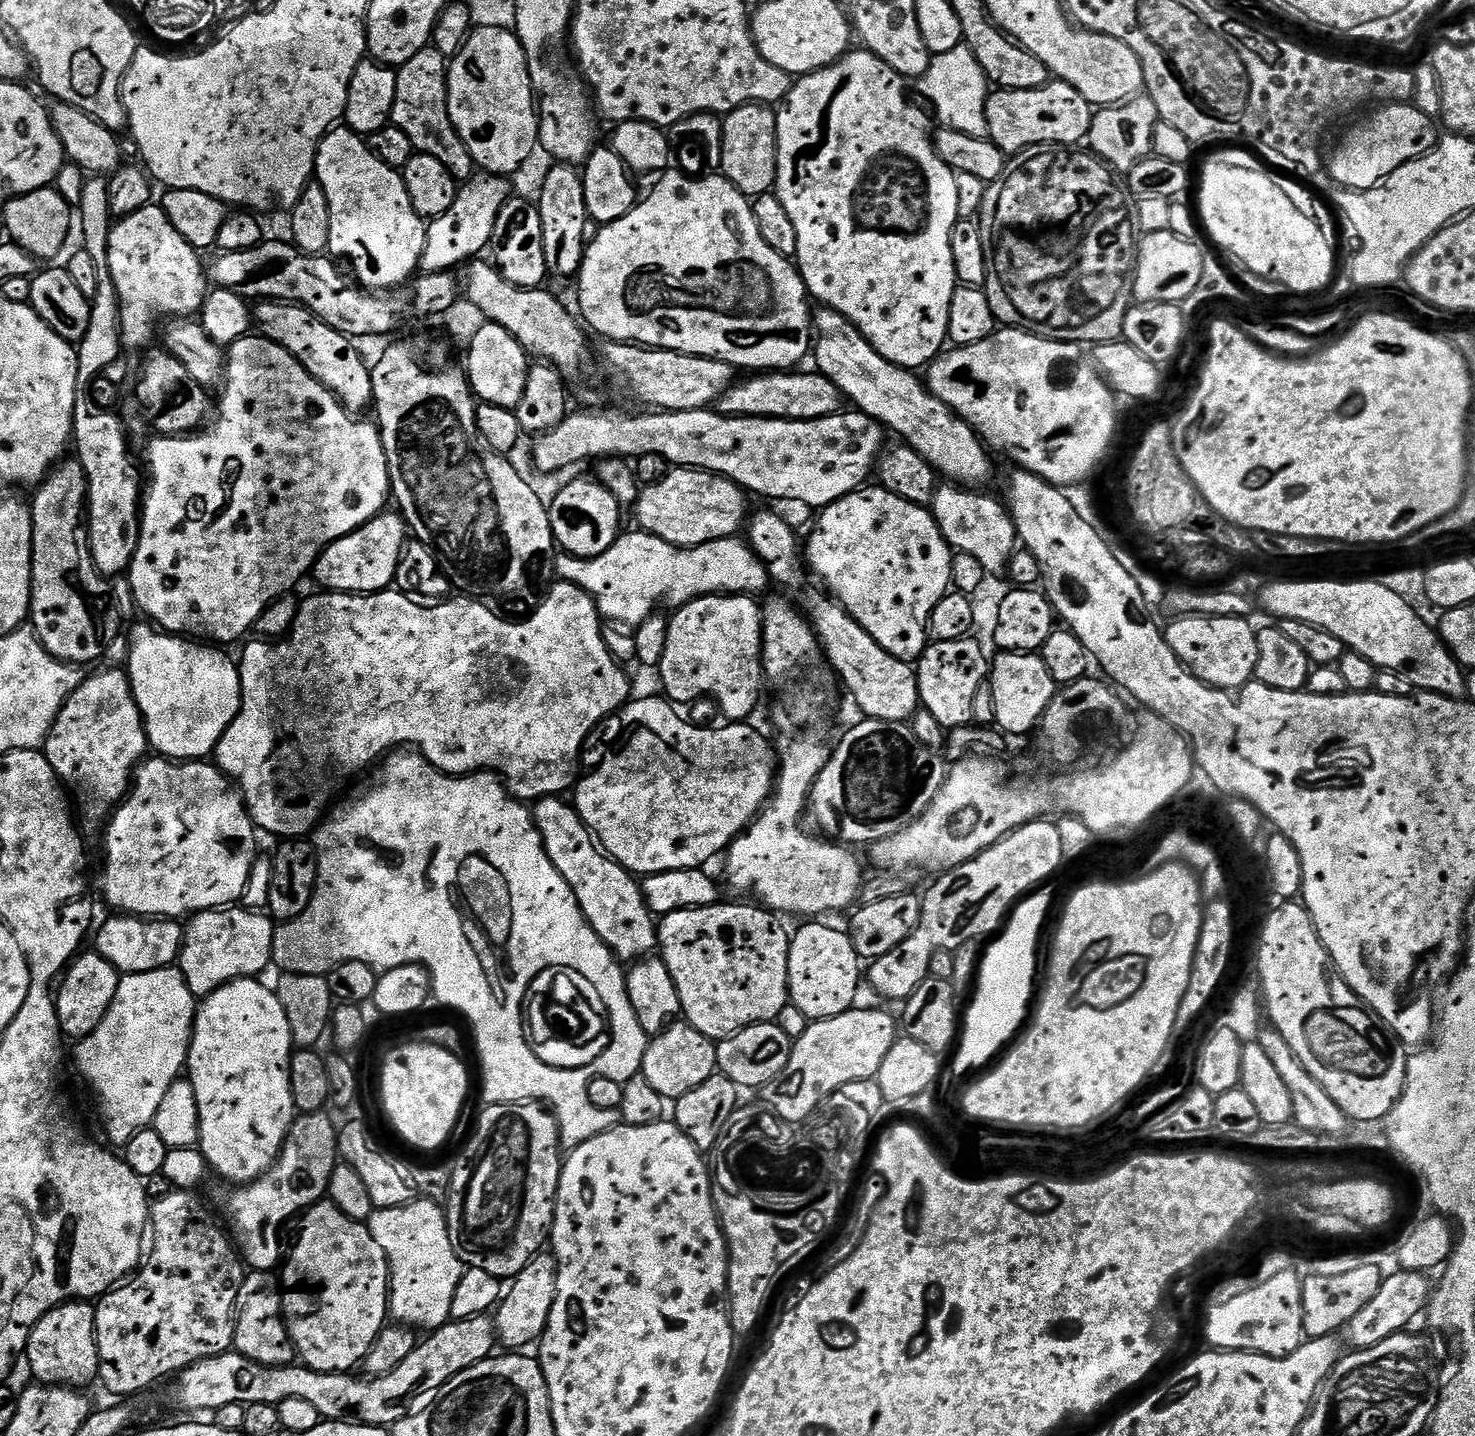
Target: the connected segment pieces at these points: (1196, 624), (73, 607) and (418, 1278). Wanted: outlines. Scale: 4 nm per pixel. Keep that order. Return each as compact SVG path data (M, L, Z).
M1180 616L1166 628L1166 639L1181 664L1203 684L1211 688L1239 690L1255 677L1258 662L1257 629L1248 623L1247 619L1238 616Z
M75 458L61 459L56 467L52 469L47 479L35 489L35 492L36 497L31 497L30 500L30 507L32 509L32 610L30 613L30 627L35 630L36 636L42 642L44 649L64 664L75 664L77 666L92 664L115 642L116 635L120 632L122 617L117 601L114 599L113 585L94 566L92 555L90 554L88 525L86 523L86 505L88 503L88 479L86 479L86 470L82 470L80 461Z
M417 1198L397 1208L378 1208L366 1222L374 1242L388 1262L388 1310L397 1325L413 1330L435 1330L447 1324L448 1299L466 1265L450 1246L445 1209L432 1200Z

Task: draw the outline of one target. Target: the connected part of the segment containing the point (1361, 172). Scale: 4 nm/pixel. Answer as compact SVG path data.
M1388 102L1365 124L1360 124L1332 152L1332 161L1327 161L1329 172L1341 188L1354 192L1365 192L1377 188L1386 177L1394 174L1398 166L1414 162L1436 147L1437 121L1429 113L1416 108L1412 102Z

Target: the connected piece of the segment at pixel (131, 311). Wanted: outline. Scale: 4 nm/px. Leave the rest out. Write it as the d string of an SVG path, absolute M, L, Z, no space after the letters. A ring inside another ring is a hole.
M159 203L147 204L142 210L134 210L134 214L121 216L113 223L108 243L110 278L114 278L114 290L118 290L120 299L120 342L125 349L147 349L155 336L157 339L158 325L165 318L192 318L199 313L210 291L210 276L200 256L198 249L174 230Z

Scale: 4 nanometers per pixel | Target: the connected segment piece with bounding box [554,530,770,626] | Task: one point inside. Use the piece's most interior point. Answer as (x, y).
(626, 582)

